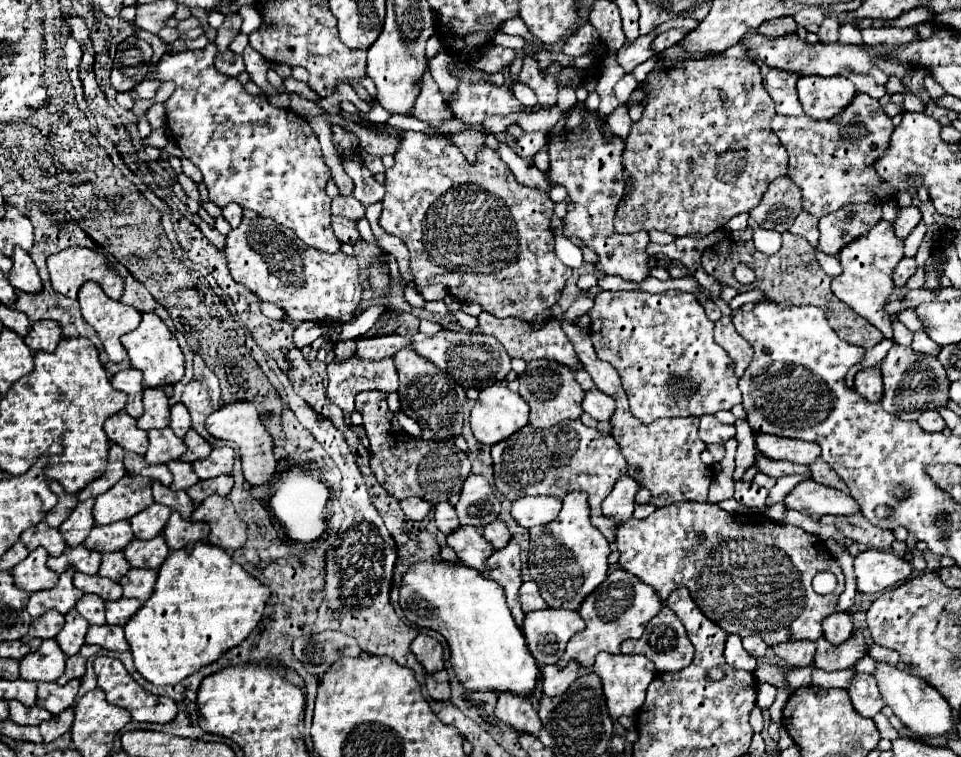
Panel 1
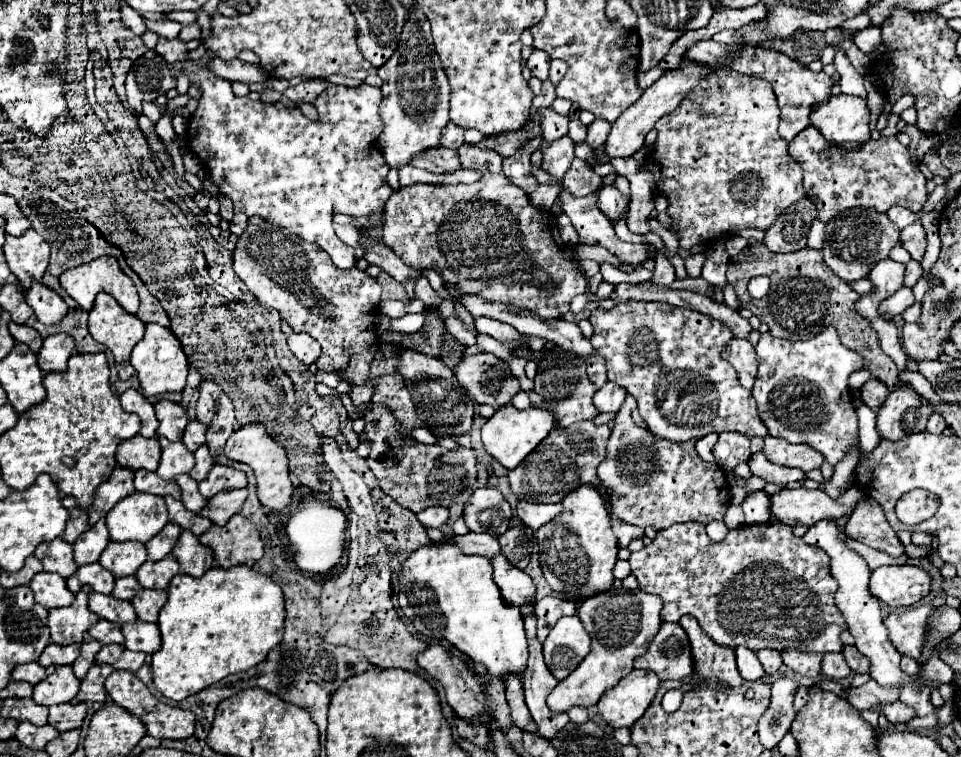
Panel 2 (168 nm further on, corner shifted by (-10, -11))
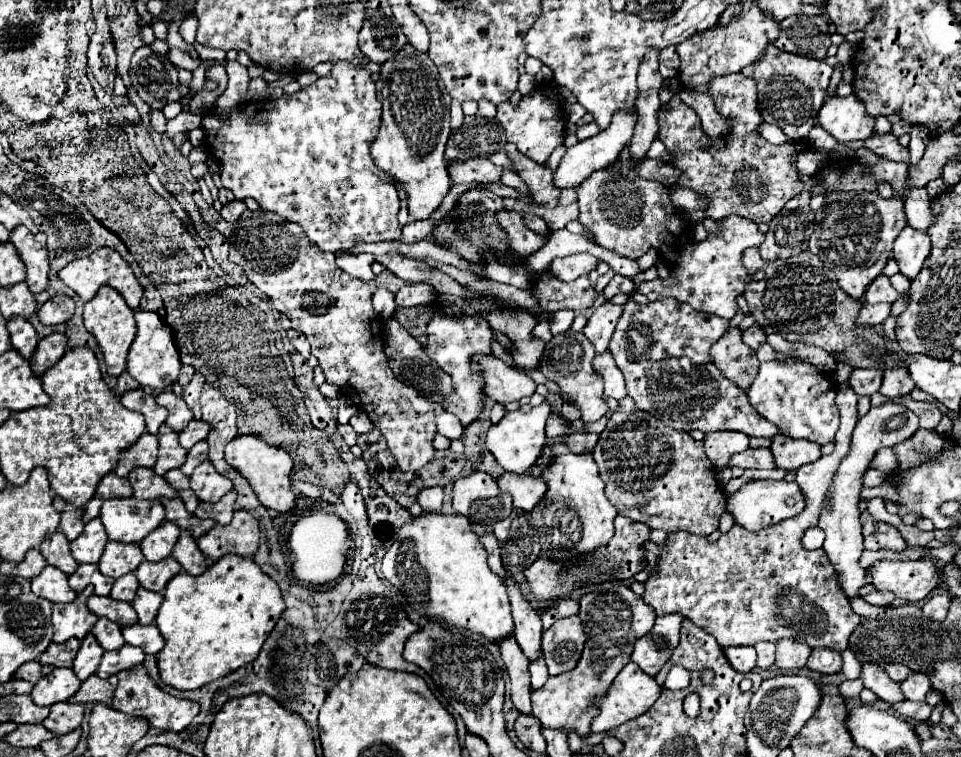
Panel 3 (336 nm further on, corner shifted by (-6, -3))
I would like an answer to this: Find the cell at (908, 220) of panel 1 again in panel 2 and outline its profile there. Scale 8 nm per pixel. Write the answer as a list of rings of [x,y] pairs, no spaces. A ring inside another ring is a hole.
[[[920,221],[904,227],[902,235],[900,235],[900,241],[902,241],[904,249],[912,255],[912,259],[916,259],[916,261],[922,259],[924,249],[926,249],[926,231],[924,231]]]

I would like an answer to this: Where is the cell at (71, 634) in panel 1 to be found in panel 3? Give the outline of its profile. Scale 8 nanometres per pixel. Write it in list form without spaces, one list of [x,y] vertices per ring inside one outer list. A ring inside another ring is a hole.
[[[86,635],[86,639],[82,641],[82,647],[74,659],[74,667],[72,667],[80,681],[84,681],[96,673],[102,653],[104,653],[104,649],[96,643],[96,639],[92,635]]]

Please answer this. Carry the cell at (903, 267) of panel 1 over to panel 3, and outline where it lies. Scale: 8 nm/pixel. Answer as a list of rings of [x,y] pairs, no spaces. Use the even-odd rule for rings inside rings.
[[[866,303],[860,311],[860,317],[856,321],[856,327],[866,327],[866,325],[880,325],[888,315],[890,315],[890,307],[888,303],[876,303],[870,305]]]

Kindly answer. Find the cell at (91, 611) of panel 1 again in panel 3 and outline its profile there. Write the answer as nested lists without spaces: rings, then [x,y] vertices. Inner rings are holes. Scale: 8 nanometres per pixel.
[[[104,617],[98,619],[98,623],[92,629],[92,635],[96,637],[96,641],[100,643],[100,647],[104,651],[114,651],[120,649],[124,645],[124,637],[122,637],[122,629],[118,623],[112,623]]]

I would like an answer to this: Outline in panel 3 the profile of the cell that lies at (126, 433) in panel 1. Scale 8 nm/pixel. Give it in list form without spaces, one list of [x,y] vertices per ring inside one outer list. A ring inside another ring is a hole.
[[[144,433],[126,453],[124,459],[116,467],[118,477],[128,477],[128,473],[136,467],[154,467],[156,465],[156,451],[158,451],[158,437]]]

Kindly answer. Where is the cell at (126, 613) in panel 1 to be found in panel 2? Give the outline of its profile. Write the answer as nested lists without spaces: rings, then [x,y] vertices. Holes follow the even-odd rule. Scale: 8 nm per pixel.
[[[144,621],[126,623],[122,625],[122,633],[126,639],[124,647],[130,651],[144,651],[150,655],[160,647],[160,631],[156,623],[144,623]]]

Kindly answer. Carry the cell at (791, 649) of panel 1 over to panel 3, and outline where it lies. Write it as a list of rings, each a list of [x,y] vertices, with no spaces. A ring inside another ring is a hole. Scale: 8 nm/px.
[[[780,639],[776,643],[776,665],[778,667],[804,667],[810,657],[810,647],[796,639]]]

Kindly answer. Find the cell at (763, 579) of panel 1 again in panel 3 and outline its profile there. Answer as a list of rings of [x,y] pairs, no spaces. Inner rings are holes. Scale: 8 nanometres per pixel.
[[[846,383],[836,387],[836,407],[842,417],[840,429],[836,433],[836,449],[830,455],[818,459],[816,463],[804,465],[796,471],[796,483],[806,499],[804,511],[792,519],[786,519],[758,533],[734,525],[728,533],[720,535],[716,543],[708,543],[706,537],[698,537],[686,531],[668,535],[668,545],[660,547],[662,555],[656,563],[656,571],[650,571],[650,579],[644,583],[646,585],[644,603],[650,603],[656,615],[680,613],[682,617],[690,619],[696,627],[714,635],[720,647],[754,645],[758,641],[776,643],[784,637],[802,641],[812,649],[828,647],[842,653],[848,647],[848,637],[858,627],[860,617],[852,611],[844,591],[840,591],[840,585],[836,583],[836,571],[832,571],[832,563],[828,563],[824,549],[808,551],[802,547],[802,535],[808,527],[818,525],[818,515],[822,511],[824,495],[832,483],[832,475],[838,469],[842,457],[850,451],[852,431],[858,421],[858,395],[854,395],[852,387],[848,387]]]

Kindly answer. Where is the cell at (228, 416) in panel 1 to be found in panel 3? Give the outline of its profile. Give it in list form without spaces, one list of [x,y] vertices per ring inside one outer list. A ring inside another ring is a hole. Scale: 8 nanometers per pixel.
[[[242,435],[226,445],[224,457],[230,467],[234,467],[244,479],[248,479],[252,491],[266,509],[274,509],[278,513],[290,513],[296,507],[296,495],[292,493],[290,487],[292,457],[284,449],[272,447],[256,435]]]

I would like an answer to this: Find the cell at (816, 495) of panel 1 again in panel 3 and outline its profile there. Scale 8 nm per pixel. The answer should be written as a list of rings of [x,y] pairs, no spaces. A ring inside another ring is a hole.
[[[784,479],[782,481],[748,481],[734,495],[726,497],[726,513],[730,513],[734,521],[748,531],[760,531],[784,519],[796,517],[802,509],[804,509],[804,495],[800,487]]]

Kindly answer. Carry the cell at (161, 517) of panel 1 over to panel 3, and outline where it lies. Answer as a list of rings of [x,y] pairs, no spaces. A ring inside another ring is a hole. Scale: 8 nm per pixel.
[[[164,521],[156,531],[152,531],[152,535],[144,537],[140,541],[140,547],[142,547],[142,553],[144,553],[146,561],[156,563],[156,561],[162,561],[162,559],[170,557],[178,535],[180,535],[180,527],[176,523]]]

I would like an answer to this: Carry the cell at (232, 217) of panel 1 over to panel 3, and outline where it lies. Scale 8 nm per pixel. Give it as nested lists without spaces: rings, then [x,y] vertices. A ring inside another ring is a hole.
[[[234,199],[234,201],[230,201],[230,203],[226,203],[224,207],[222,207],[222,211],[220,211],[220,215],[228,221],[228,223],[234,223],[242,213],[244,213],[244,209],[246,209],[246,205],[244,205],[244,201],[238,201],[238,199]]]

